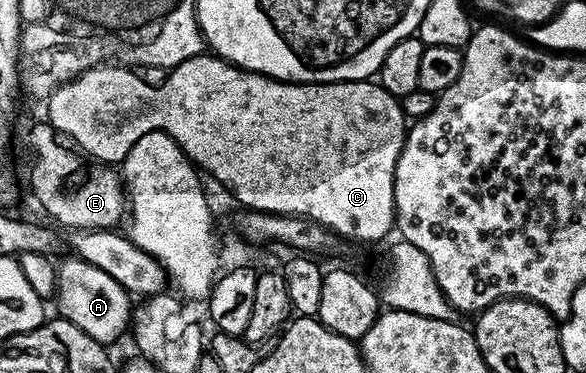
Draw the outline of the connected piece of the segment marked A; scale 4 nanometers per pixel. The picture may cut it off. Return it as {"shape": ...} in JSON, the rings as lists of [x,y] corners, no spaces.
{"shape":[[[69,256],[63,262],[59,261],[56,266],[58,274],[58,288],[56,291],[57,313],[68,319],[76,328],[88,332],[92,340],[103,344],[111,344],[122,333],[127,333],[132,322],[132,298],[126,293],[126,289],[108,272],[100,272],[92,264],[77,256]]]}

